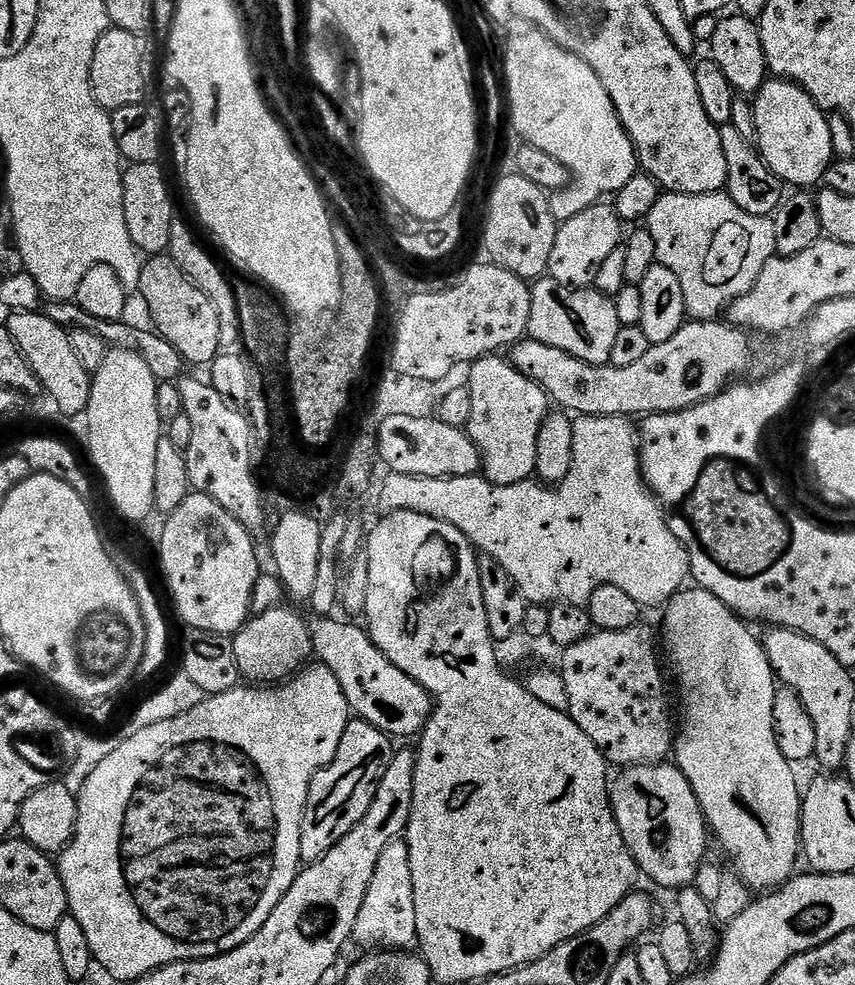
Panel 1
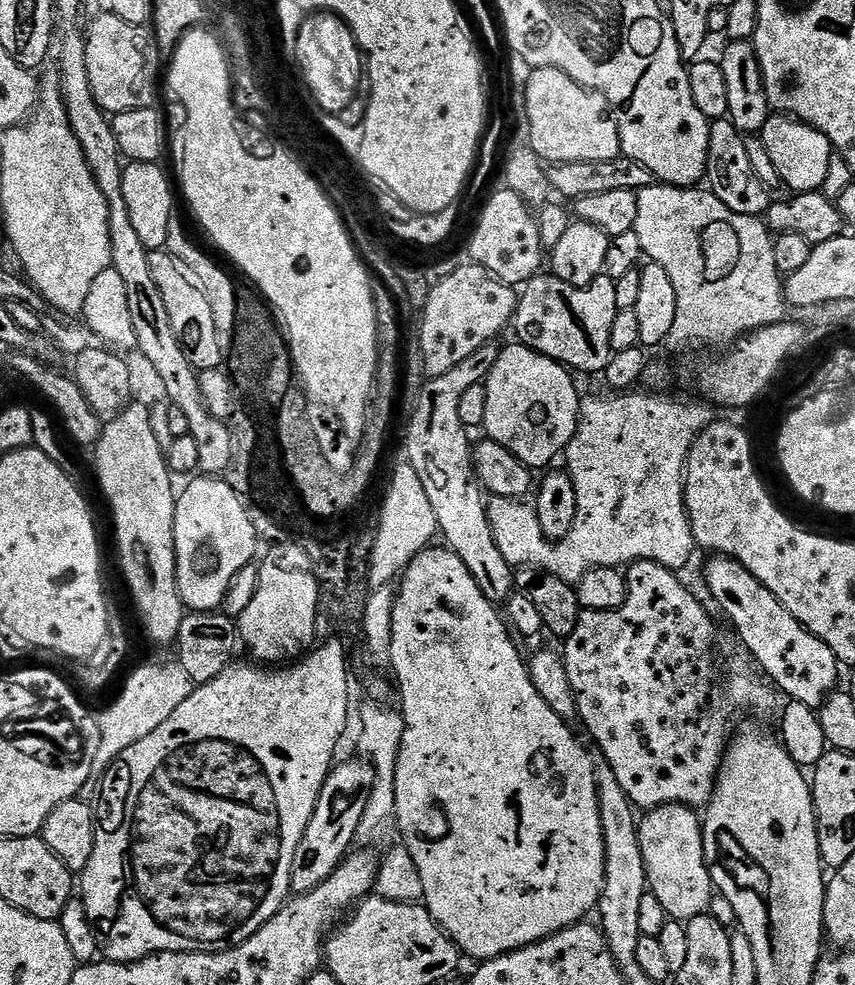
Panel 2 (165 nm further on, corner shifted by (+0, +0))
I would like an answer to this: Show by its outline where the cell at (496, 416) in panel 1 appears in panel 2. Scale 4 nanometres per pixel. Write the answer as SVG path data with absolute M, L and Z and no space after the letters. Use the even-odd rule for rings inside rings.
M512 342L512 345L501 347L498 362L494 362L494 370L490 370L488 379L484 381L486 390L486 418L483 431L487 439L498 442L498 446L506 446L514 458L518 458L527 468L547 469L556 455L567 449L574 438L576 427L580 421L580 402L582 393L576 389L573 373L564 365L538 354L525 344Z

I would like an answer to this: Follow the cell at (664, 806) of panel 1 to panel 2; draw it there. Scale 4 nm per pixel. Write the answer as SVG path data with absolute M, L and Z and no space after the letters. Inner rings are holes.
M663 804L661 808L645 811L639 826L651 899L660 903L661 910L668 915L665 917L672 922L687 922L705 915L714 889L704 861L701 817L686 804Z

